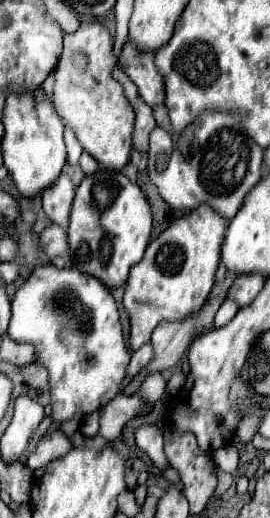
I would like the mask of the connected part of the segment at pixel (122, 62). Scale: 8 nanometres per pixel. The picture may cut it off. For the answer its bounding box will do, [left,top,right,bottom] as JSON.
[118,41,166,105]

